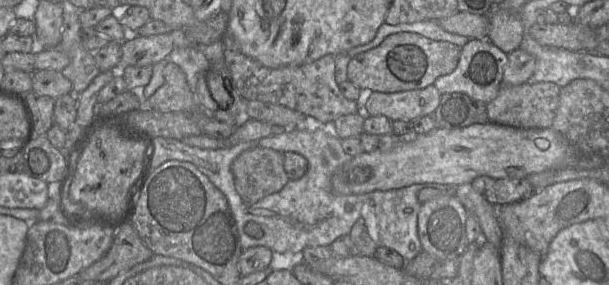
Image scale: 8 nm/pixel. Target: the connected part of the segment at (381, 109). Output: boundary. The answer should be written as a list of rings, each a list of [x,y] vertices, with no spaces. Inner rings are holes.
[[[433,85],[393,93],[367,92],[361,102],[366,115],[385,116],[391,121],[413,121],[432,115],[440,102],[441,93]]]

